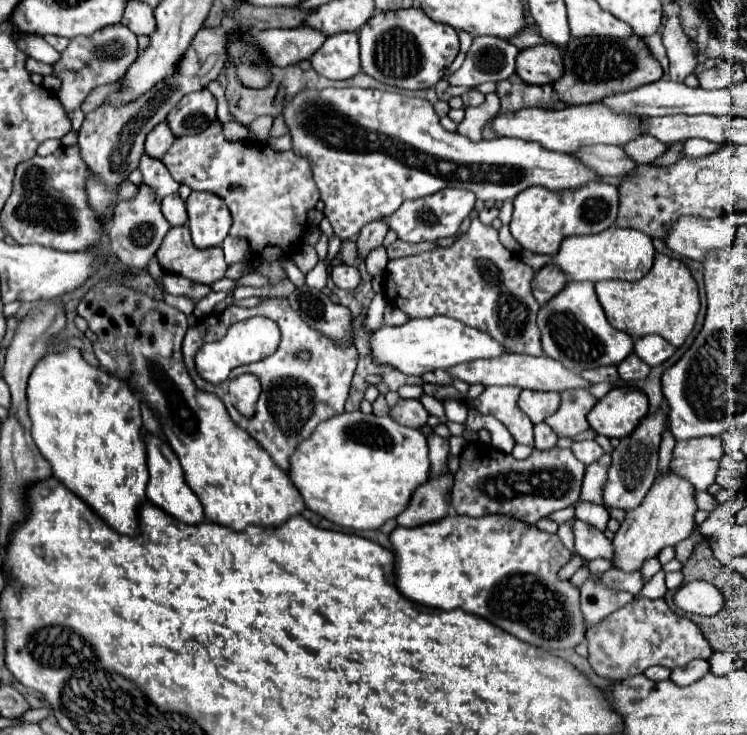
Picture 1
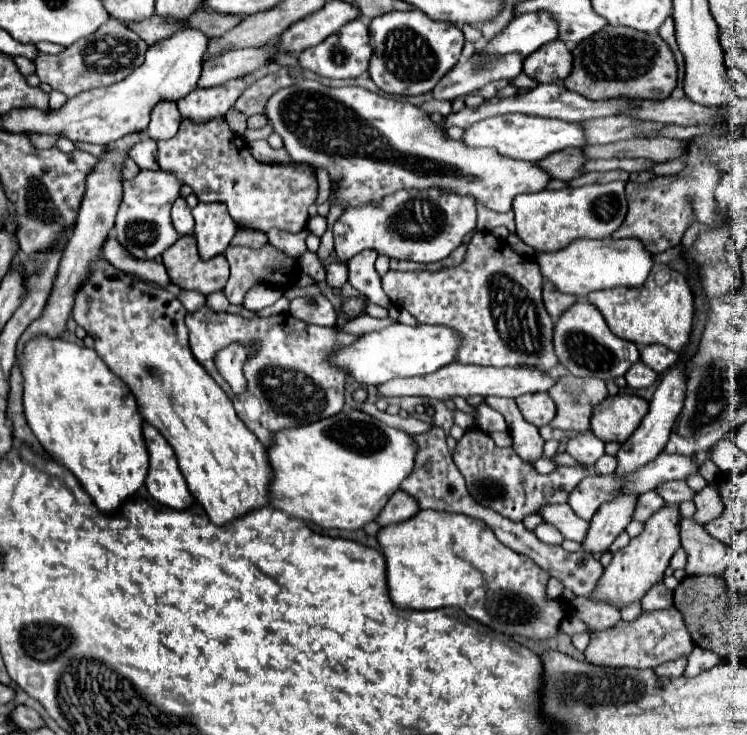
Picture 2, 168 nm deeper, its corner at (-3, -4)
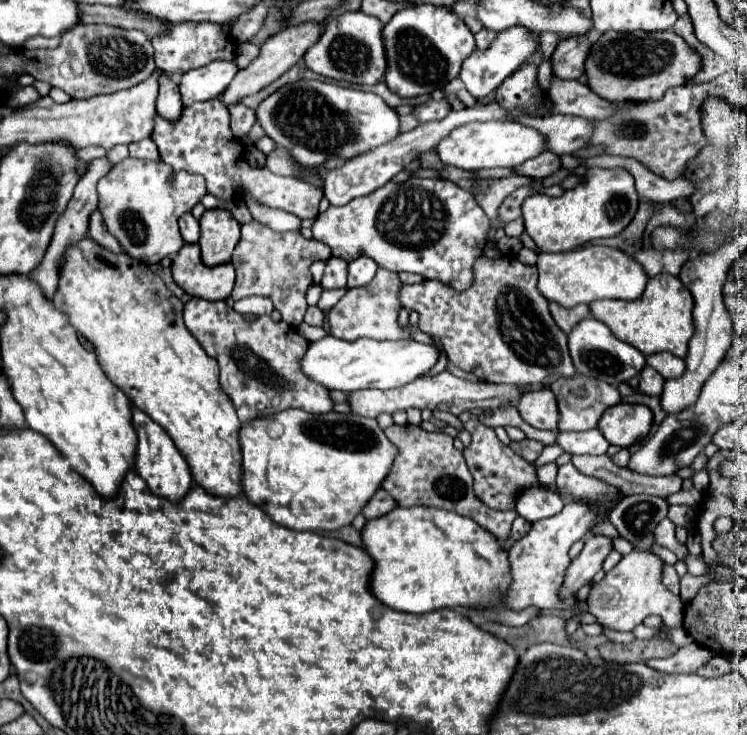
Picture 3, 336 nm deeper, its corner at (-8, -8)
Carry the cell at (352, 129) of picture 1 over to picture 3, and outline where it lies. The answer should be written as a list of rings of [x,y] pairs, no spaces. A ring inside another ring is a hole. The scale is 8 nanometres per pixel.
[[[298,80],[280,88],[256,108],[256,118],[262,124],[266,136],[270,136],[278,146],[286,148],[304,166],[320,166],[330,158],[330,154],[342,160],[350,160],[352,156],[378,148],[380,144],[388,144],[388,140],[394,140],[400,134],[400,116],[380,96],[372,92],[342,88],[322,80]]]

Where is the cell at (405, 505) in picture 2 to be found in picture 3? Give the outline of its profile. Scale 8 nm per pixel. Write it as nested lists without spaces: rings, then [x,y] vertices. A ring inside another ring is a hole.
[[[380,488],[372,500],[368,502],[368,506],[364,508],[364,516],[366,520],[374,520],[374,518],[380,518],[380,516],[386,516],[388,512],[392,512],[394,508],[398,508],[396,500],[392,500],[392,496],[388,496],[388,492],[384,492],[384,488]]]

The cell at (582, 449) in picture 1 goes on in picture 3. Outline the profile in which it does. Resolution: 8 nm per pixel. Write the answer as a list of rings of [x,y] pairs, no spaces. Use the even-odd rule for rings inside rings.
[[[598,428],[586,432],[560,432],[556,444],[560,444],[564,452],[570,454],[592,454],[592,456],[606,454],[610,446]]]

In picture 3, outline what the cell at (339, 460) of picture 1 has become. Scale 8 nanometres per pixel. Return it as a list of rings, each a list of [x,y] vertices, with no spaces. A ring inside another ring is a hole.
[[[284,410],[272,418],[260,418],[260,420],[254,420],[252,424],[244,424],[240,430],[240,444],[242,444],[242,456],[244,456],[242,486],[246,492],[246,498],[250,502],[254,502],[256,506],[260,506],[262,510],[266,510],[266,514],[270,514],[278,524],[292,528],[296,532],[302,532],[302,530],[338,530],[338,528],[350,526],[352,520],[358,514],[362,514],[364,504],[368,504],[368,500],[382,486],[384,476],[388,476],[388,472],[392,470],[392,460],[396,460],[396,446],[390,444],[390,440],[386,438],[384,430],[378,426],[376,420],[368,420],[368,418],[356,416],[356,414],[338,414],[338,412],[308,414],[304,410]]]

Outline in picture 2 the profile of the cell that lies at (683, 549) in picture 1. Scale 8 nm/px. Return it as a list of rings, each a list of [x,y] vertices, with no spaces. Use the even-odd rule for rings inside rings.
[[[681,516],[679,536],[681,536],[681,546],[689,556],[685,568],[689,576],[721,576],[727,570],[725,564],[727,546],[715,540],[713,536],[707,536],[707,532],[703,532],[703,526],[699,526],[695,520]]]

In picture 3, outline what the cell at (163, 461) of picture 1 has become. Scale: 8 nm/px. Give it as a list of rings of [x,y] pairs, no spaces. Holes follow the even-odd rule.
[[[132,408],[132,424],[134,424],[134,430],[138,434],[136,472],[146,480],[148,488],[154,494],[164,496],[168,500],[174,500],[174,504],[180,502],[192,488],[192,476],[190,476],[190,468],[188,468],[186,460],[182,458],[182,454],[178,452],[178,448],[174,446],[170,436],[150,416],[146,416],[142,410]]]

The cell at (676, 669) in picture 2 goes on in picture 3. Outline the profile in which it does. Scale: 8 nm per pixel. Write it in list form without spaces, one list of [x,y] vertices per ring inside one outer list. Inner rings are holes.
[[[688,644],[678,648],[678,652],[664,660],[650,660],[648,666],[666,674],[692,674],[696,672],[708,658],[712,656],[710,650],[700,648],[698,644]]]

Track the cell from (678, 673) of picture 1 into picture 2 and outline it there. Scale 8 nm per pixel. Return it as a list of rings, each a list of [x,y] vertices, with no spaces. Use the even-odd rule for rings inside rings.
[[[695,648],[689,658],[687,658],[687,668],[685,668],[685,676],[697,676],[713,666],[717,666],[721,662],[719,656],[715,656],[715,652],[705,650],[705,648]]]

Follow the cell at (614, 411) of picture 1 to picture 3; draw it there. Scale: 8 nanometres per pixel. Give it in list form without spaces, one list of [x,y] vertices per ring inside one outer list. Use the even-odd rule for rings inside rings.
[[[616,404],[608,408],[598,428],[610,444],[628,448],[636,442],[642,442],[652,426],[652,412],[642,404]]]

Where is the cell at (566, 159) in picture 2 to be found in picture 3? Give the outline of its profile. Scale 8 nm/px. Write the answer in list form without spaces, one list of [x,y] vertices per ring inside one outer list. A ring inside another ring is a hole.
[[[542,152],[540,156],[532,158],[532,160],[526,160],[522,166],[514,168],[518,174],[524,174],[524,176],[538,176],[538,178],[548,178],[552,176],[558,168],[562,166],[560,162],[560,156],[554,154],[554,152]]]

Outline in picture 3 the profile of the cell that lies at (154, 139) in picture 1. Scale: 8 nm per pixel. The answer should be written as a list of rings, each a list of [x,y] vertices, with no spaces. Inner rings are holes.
[[[170,76],[160,78],[160,94],[158,94],[156,110],[160,116],[164,116],[164,120],[172,120],[172,124],[176,120],[180,120],[184,104],[180,100],[180,90],[178,90],[176,78],[170,78]]]

